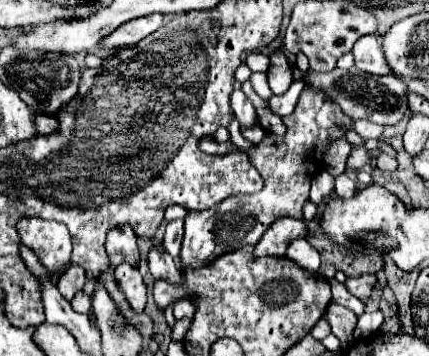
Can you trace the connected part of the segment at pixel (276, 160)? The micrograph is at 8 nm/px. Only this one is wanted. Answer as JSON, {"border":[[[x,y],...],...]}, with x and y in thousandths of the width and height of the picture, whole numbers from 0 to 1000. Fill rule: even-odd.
{"border":[[[709,250],[699,261],[685,317],[662,329],[662,346],[671,357],[667,385],[643,385],[625,368],[615,396],[601,402],[597,419],[578,424],[587,463],[615,503],[611,537],[592,548],[531,553],[494,587],[438,593],[420,705],[420,739],[429,750],[480,750],[536,705],[597,688],[615,649],[653,610],[704,615],[704,576],[718,559],[727,492],[741,480],[741,469],[755,469],[751,441],[769,407],[769,390],[802,385],[802,362],[825,357],[825,346],[793,317],[788,295],[755,284],[755,272],[746,272],[746,261],[727,261],[727,250]]]}

